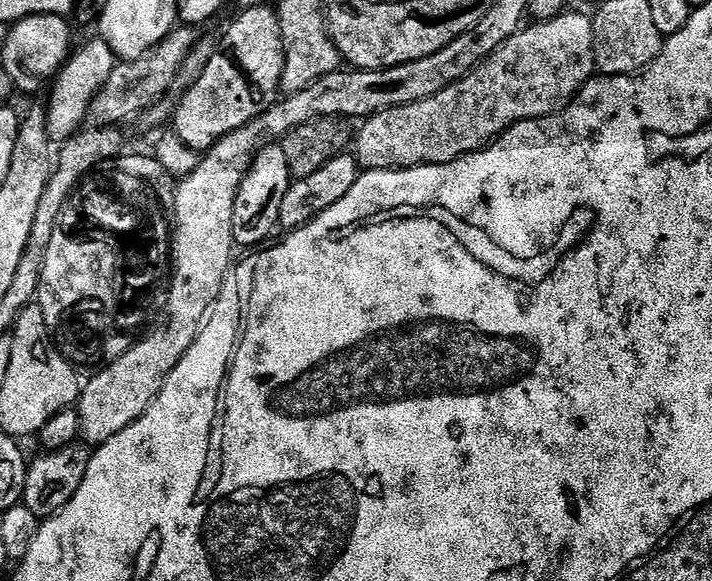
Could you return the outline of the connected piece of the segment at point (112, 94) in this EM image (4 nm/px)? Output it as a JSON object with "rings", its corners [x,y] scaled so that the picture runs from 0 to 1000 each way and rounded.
{"rings":[[[249,45],[240,59],[228,65],[222,79],[216,79],[199,100],[170,103],[154,120],[154,134],[132,162],[132,176],[126,176],[122,212],[132,220],[157,220],[171,217],[177,207],[195,201],[215,179],[223,179],[236,162],[236,150],[249,143],[253,115],[261,107],[267,86],[278,67],[277,50],[270,45]]]}

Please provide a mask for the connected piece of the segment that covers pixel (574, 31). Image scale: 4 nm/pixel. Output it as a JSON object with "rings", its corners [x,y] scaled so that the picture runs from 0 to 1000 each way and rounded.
{"rings":[[[799,17],[789,28],[779,28],[775,34],[749,40],[746,45],[732,48],[730,55],[716,65],[716,72],[711,72],[692,93],[681,110],[666,119],[654,134],[649,134],[643,141],[638,141],[638,148],[626,148],[626,155],[621,155],[621,162],[615,162],[610,169],[598,169],[598,176],[581,176],[570,182],[559,182],[549,186],[541,193],[532,193],[524,200],[515,201],[510,208],[511,213],[506,220],[506,229],[497,234],[497,267],[501,282],[507,291],[521,293],[525,289],[584,289],[590,282],[625,282],[633,275],[640,275],[645,269],[653,269],[662,262],[673,262],[674,256],[685,253],[698,234],[713,222],[721,220],[729,207],[754,207],[763,200],[777,198],[803,177],[805,169],[815,160],[816,151],[833,136],[837,102],[831,91],[831,28],[823,24],[819,28],[815,21]]]}

